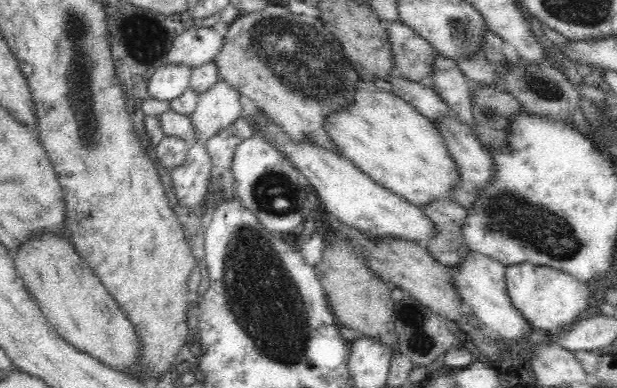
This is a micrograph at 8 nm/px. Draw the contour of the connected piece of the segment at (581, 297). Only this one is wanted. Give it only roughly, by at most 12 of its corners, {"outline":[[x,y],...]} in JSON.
{"outline":[[546,266],[505,267],[514,307],[539,331],[593,310],[590,287]]}

